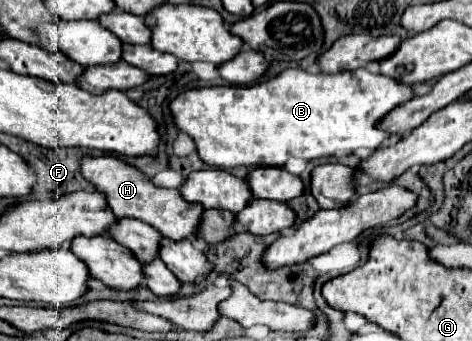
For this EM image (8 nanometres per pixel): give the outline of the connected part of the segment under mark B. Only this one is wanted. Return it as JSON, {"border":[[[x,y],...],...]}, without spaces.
{"border":[[[285,69],[281,71],[279,75],[275,75],[273,79],[269,81],[263,81],[263,83],[255,83],[255,85],[225,85],[225,87],[199,87],[199,89],[189,89],[187,93],[181,93],[177,95],[171,103],[169,103],[169,111],[173,115],[173,123],[179,131],[187,133],[195,145],[197,145],[197,153],[201,157],[203,163],[211,165],[211,167],[219,167],[219,169],[231,169],[231,167],[281,167],[289,157],[301,157],[301,159],[317,159],[317,157],[325,157],[325,155],[349,155],[349,153],[355,153],[357,149],[365,147],[365,149],[371,149],[375,151],[383,139],[389,137],[389,133],[377,129],[377,121],[389,113],[393,107],[401,105],[403,101],[409,101],[413,97],[413,91],[405,85],[399,85],[395,83],[391,77],[385,77],[385,75],[373,75],[369,73],[367,69],[355,69],[355,71],[343,71],[343,73],[335,73],[335,75],[325,75],[325,73],[307,73],[303,69]]]}

